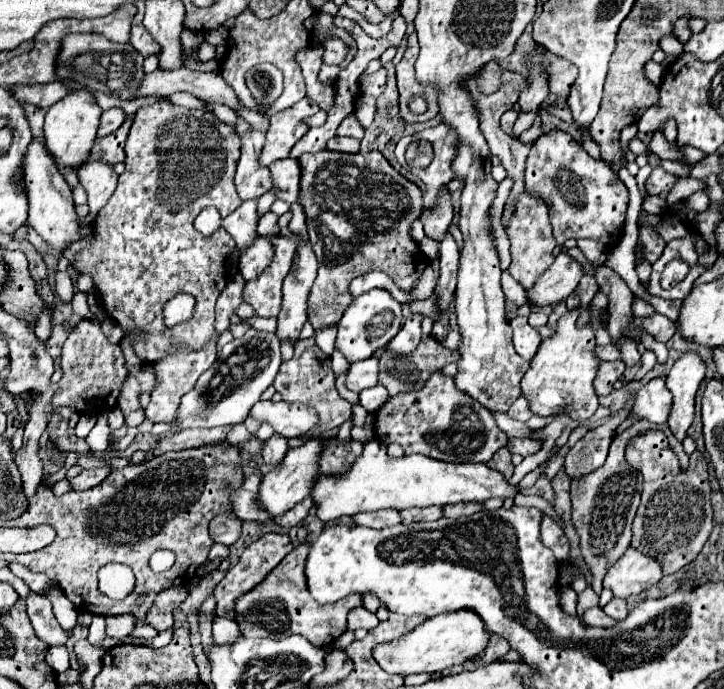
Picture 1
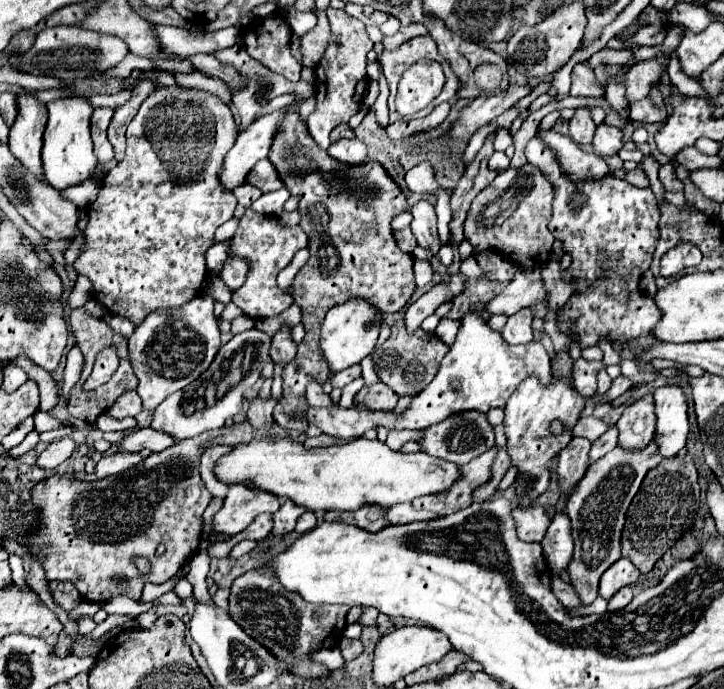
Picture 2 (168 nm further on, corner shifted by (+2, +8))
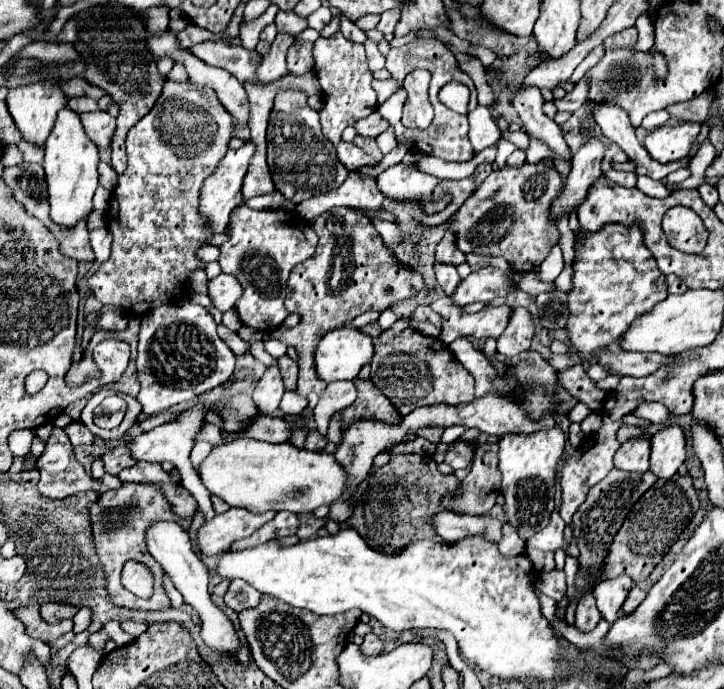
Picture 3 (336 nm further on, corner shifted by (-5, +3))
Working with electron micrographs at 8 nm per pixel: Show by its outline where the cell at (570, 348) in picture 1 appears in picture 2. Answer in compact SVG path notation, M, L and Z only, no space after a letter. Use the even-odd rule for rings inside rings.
M568 349L558 353L552 359L552 373L554 379L548 387L540 387L536 379L528 377L524 383L514 391L514 395L508 399L504 407L504 433L506 433L506 449L510 453L510 465L518 469L516 475L516 499L518 507L526 509L532 507L532 503L546 491L550 483L550 467L552 459L568 445L572 439L572 427L580 419L580 413L584 409L584 399L576 395L576 389L572 387L572 359L568 357ZM552 421L562 423L562 433L552 433L550 425Z

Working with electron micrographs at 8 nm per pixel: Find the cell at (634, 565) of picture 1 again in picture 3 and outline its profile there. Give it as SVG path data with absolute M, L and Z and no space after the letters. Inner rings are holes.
M627 574L617 576L615 580L603 580L601 584L597 584L597 588L595 588L597 608L609 624L617 618L619 608L623 606L631 588L633 588L633 580Z

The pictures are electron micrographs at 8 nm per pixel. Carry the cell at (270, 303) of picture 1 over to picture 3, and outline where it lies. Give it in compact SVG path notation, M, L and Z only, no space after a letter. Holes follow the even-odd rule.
M239 206L235 208L235 212L231 212L231 238L221 246L219 264L223 272L233 274L243 286L243 296L235 304L241 322L261 332L279 328L281 322L287 318L289 312L283 306L287 276L297 264L315 254L317 236L313 228L305 220L295 218L299 216L295 216L293 212L251 210L247 206Z

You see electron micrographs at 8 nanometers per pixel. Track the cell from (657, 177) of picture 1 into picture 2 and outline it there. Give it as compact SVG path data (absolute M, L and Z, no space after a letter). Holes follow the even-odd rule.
M642 167L640 169L634 169L634 171L624 171L622 179L628 179L628 183L632 183L636 187L648 187L650 185L650 181L648 181L646 173L642 171Z

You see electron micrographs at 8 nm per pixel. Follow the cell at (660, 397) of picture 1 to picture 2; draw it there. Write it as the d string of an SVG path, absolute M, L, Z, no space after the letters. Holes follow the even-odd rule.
M652 395L628 405L616 423L618 445L626 451L642 451L654 437L656 415Z

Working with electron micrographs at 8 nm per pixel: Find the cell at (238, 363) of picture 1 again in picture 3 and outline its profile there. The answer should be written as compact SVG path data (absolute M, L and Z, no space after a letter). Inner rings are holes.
M229 378L227 382L223 382L221 386L213 388L211 392L203 392L203 396L199 396L189 408L185 408L183 412L177 414L175 420L171 422L165 422L163 426L157 426L153 428L151 432L143 432L141 436L137 436L135 440L131 440L131 456L135 460L147 460L147 462L159 462L159 458L165 458L169 460L171 464L175 464L175 468L179 468L181 472L181 478L183 478L183 486L191 492L191 496L195 496L197 504L199 504L199 510L203 512L205 520L211 520L215 516L213 508L211 508L211 496L209 492L205 490L205 486L201 484L201 478L193 472L193 466L191 466L191 460L189 460L189 454L195 446L195 440L197 440L197 434L201 432L201 428L205 426L205 414L209 410L215 410L217 412L217 404L219 404L219 398L223 398L229 388L233 386L233 378Z

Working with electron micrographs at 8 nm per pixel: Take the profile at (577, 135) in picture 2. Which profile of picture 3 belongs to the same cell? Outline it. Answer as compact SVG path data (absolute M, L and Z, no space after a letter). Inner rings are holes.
M587 136L579 152L573 156L573 166L563 186L563 192L553 202L551 214L559 218L563 212L573 212L587 196L589 186L601 176L601 158L605 154L605 144L599 136Z

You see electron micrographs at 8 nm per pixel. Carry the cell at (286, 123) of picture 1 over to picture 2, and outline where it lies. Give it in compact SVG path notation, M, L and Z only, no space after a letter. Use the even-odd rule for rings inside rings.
M276 111L260 117L248 129L238 133L234 147L226 153L224 165L218 171L218 179L224 191L234 191L238 185L242 185L248 171L258 161L266 159L272 145L272 135L276 135L280 119L282 111Z

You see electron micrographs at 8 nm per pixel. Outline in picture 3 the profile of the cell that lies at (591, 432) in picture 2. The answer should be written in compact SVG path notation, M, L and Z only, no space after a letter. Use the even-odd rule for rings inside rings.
M621 426L619 432L617 432L617 440L625 442L625 440L629 440L633 436L643 436L643 434L645 434L645 430L641 430L637 426Z

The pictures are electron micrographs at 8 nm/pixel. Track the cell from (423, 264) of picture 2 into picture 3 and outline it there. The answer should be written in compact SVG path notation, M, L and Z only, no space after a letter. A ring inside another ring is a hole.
M437 298L435 302L431 302L431 308L443 316L443 330L439 338L449 344L461 336L499 338L503 328L507 328L507 320L511 320L513 306L485 306L477 314L463 316L461 308L451 304L449 298Z

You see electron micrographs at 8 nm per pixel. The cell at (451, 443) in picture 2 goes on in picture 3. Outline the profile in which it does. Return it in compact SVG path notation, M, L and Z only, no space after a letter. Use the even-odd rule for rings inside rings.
M457 440L449 444L445 454L445 464L449 464L451 468L467 468L471 466L473 456L475 456L475 446L467 440Z

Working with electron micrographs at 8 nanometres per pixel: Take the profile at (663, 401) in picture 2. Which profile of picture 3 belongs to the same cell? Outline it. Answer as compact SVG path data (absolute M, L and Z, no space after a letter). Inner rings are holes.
M663 426L651 440L651 466L657 478L671 478L687 458L687 438L681 426Z

